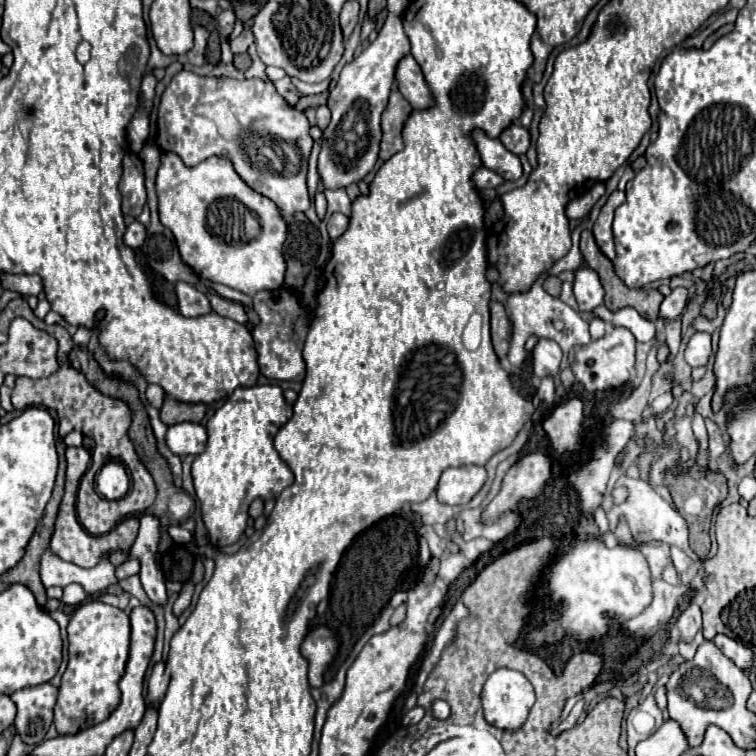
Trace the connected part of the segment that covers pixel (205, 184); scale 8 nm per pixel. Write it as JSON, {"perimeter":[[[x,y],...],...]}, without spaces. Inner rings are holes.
{"perimeter":[[[161,152],[161,166],[157,172],[157,196],[161,224],[173,232],[181,258],[197,272],[197,276],[241,290],[249,296],[255,296],[261,290],[275,290],[283,286],[285,260],[281,256],[281,246],[287,238],[287,224],[279,216],[277,206],[269,198],[253,192],[237,176],[227,158],[211,156],[205,162],[189,168],[175,152]],[[217,198],[235,198],[251,212],[255,212],[261,224],[259,236],[247,242],[227,244],[211,234],[205,214],[209,204]]]}

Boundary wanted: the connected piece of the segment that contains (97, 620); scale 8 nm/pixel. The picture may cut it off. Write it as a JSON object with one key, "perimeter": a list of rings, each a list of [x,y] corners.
{"perimeter":[[[99,600],[85,602],[77,608],[67,624],[69,664],[61,678],[55,706],[55,728],[59,736],[77,734],[109,718],[121,700],[119,680],[125,674],[129,658],[129,616]]]}

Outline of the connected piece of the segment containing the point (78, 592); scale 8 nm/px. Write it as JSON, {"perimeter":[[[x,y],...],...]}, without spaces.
{"perimeter":[[[69,584],[69,586],[63,588],[63,598],[61,598],[63,604],[77,606],[77,604],[81,604],[85,598],[87,598],[87,594],[85,594],[85,590],[81,588],[81,584]]]}

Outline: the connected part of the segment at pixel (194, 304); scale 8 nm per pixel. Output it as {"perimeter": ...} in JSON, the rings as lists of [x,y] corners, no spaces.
{"perimeter":[[[177,282],[175,290],[177,290],[177,300],[179,300],[179,312],[183,316],[197,318],[197,316],[205,316],[213,310],[207,296],[203,292],[195,290],[191,284]]]}

